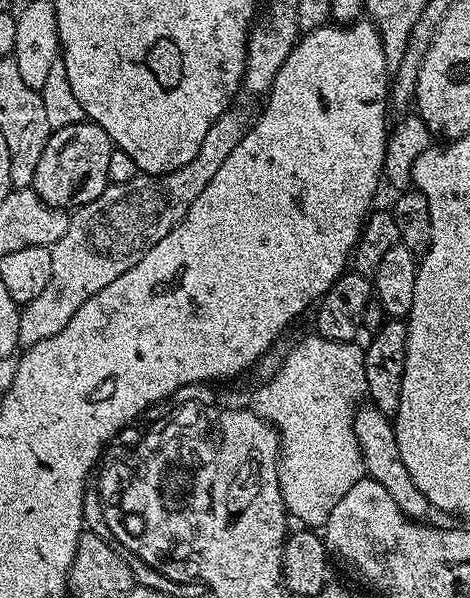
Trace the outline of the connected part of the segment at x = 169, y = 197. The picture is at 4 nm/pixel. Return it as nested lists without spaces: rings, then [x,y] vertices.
[[[237,107],[229,108],[206,131],[198,155],[173,173],[137,175],[125,185],[109,184],[107,189],[90,203],[81,205],[69,216],[66,235],[58,239],[52,250],[52,274],[46,291],[29,305],[20,309],[20,345],[36,345],[42,339],[58,335],[66,323],[102,287],[110,287],[118,275],[130,271],[134,263],[181,221],[186,211],[206,191],[206,183],[214,179],[218,167],[226,163],[230,151],[242,143],[250,128],[250,117]]]

